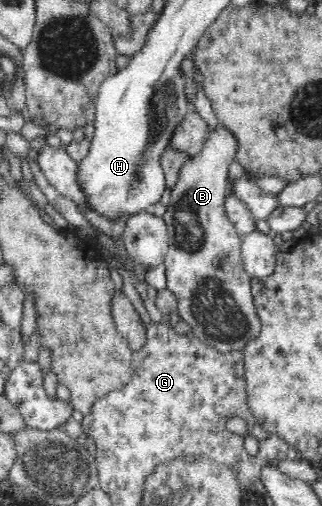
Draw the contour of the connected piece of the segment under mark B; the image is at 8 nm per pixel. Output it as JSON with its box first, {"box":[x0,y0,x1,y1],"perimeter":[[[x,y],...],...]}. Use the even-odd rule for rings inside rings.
{"box":[163,124,261,352],"perimeter":[[[218,124],[205,142],[203,149],[182,163],[178,170],[177,184],[171,190],[171,203],[163,215],[168,229],[168,253],[163,260],[165,266],[166,288],[177,298],[177,310],[182,321],[187,323],[198,340],[204,341],[219,352],[241,350],[247,341],[257,337],[261,331],[257,313],[254,312],[251,296],[250,277],[244,268],[240,255],[240,237],[226,217],[225,202],[230,191],[226,187],[228,166],[235,160],[237,140],[233,139],[227,128]]]}

